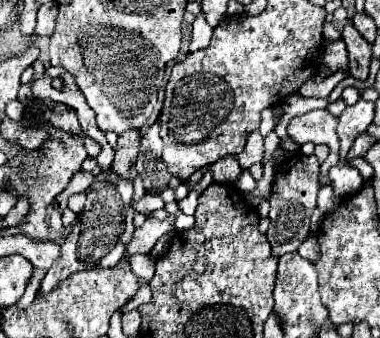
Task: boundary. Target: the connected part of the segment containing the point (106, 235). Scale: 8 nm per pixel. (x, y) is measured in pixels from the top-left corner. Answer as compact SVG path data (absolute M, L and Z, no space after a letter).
M113 171L99 173L95 177L93 185L87 191L87 203L83 211L77 215L65 243L61 245L61 259L43 277L37 291L37 299L45 297L45 293L55 289L63 279L71 277L73 273L81 273L93 267L115 267L119 263L125 251L121 235L125 231L125 213L131 197L133 197L133 183L119 179L117 175L113 175Z

